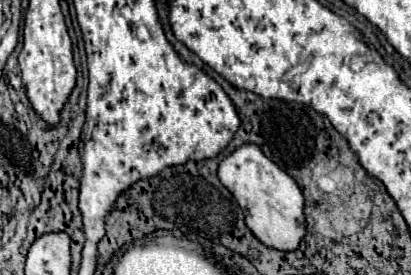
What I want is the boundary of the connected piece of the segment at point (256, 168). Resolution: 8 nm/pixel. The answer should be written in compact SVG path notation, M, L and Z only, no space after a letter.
M244 144L236 148L220 162L218 178L232 192L244 212L244 222L262 244L268 244L268 248L276 248L280 252L294 252L300 246L306 236L302 190L292 176L266 158L258 146Z

